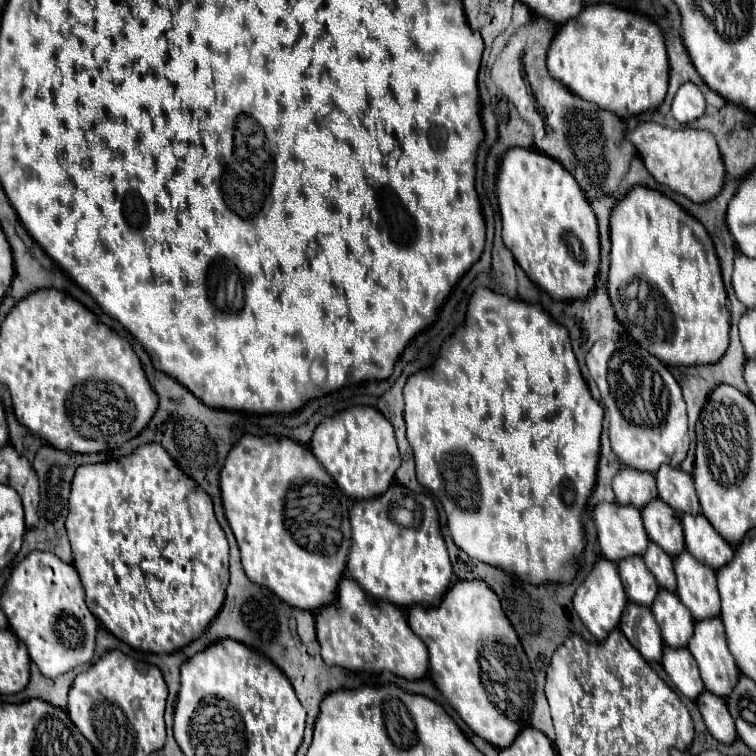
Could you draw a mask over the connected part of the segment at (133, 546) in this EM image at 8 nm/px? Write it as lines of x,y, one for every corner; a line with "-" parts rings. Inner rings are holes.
153,443
141,445
129,457
123,459
123,465
119,465
117,461
105,461
105,463
79,467
73,477
73,483
71,483
69,515
67,515
65,527
67,527
67,537
69,537
71,549
73,549
73,565
79,573
83,589
85,589
87,607
123,643
133,645
135,649
159,653
159,655
175,653
175,651
183,649
185,645
189,645
191,641
195,641
207,629
207,625
213,621
213,617
219,613
219,609
225,601
225,587
229,583
227,537
213,515
213,501
209,499
209,495
175,465
175,461
169,457
169,453
165,453
165,449
161,445
153,445

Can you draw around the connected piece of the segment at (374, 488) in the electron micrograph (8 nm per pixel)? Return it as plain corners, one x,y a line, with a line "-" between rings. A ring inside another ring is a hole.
357,405
341,411
335,417
323,419
313,433
311,451
343,489
343,493
353,499
385,493
385,489
389,489
393,483
395,471
401,463
391,423
377,409
365,405

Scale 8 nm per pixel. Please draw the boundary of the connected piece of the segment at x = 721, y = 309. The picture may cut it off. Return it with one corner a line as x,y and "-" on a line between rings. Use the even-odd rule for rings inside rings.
633,187
611,209
611,263
607,293
617,321
665,365
707,365
719,361
729,345
729,309
719,261
705,227
675,201
649,187

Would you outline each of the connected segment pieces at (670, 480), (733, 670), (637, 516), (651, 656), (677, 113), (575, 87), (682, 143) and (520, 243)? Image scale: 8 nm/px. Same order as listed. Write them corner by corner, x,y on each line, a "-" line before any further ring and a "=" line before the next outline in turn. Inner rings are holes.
661,465
657,471
659,497
679,513
699,513
699,499
693,487
693,477
677,467
=
711,617
697,621
687,649
699,665
705,689
719,697
727,697
729,689
733,689
733,681
739,677
739,669
727,649
721,619
=
601,503
591,513
597,541
605,559
617,563
631,555
645,553
649,537
643,529
641,511
633,505
=
629,601
623,609
619,629
647,663
661,661
661,631
657,629
657,621
653,621
653,613
649,607
=
695,83
681,85
681,89
677,91
673,105
671,105
673,119
677,119
679,123
691,123
697,117
701,117
703,113
705,113
705,99
703,99
703,93
699,91
699,87
=
609,3
587,5
579,17
563,23
547,51
547,69
553,79
559,79
579,97
593,101
597,107
613,111
619,117
631,117
649,109
657,109
667,93
669,61
665,53
661,29
647,17
621,11
=
639,123
633,131
625,131
625,139
635,145
637,155
643,159
647,171
669,189
685,195
695,203
705,203
713,199
725,179
723,161
717,149
717,141
711,133
699,129
669,129
659,123
=
513,147
501,161
495,195
503,221
503,243
527,277
553,299
587,297
599,265
599,231
595,213
573,175
545,153

